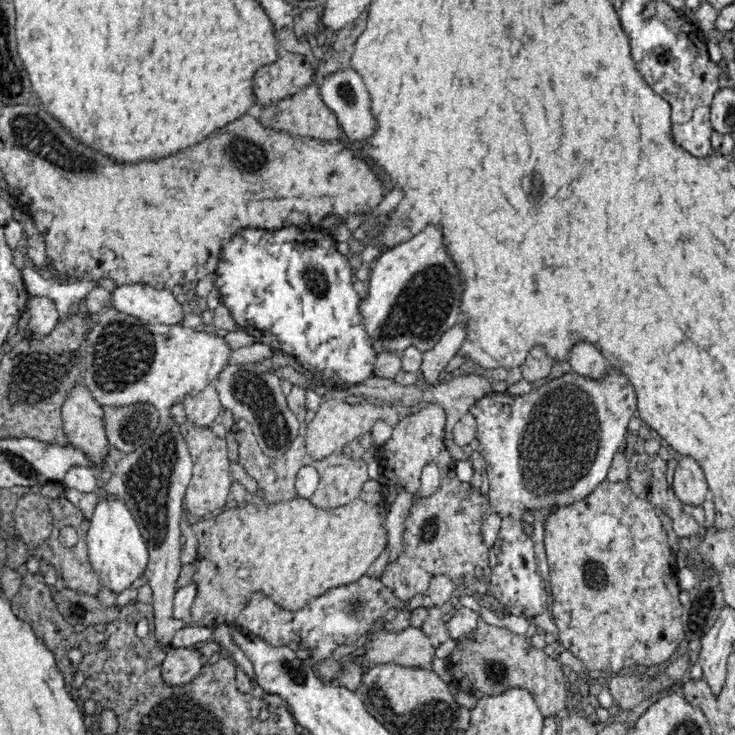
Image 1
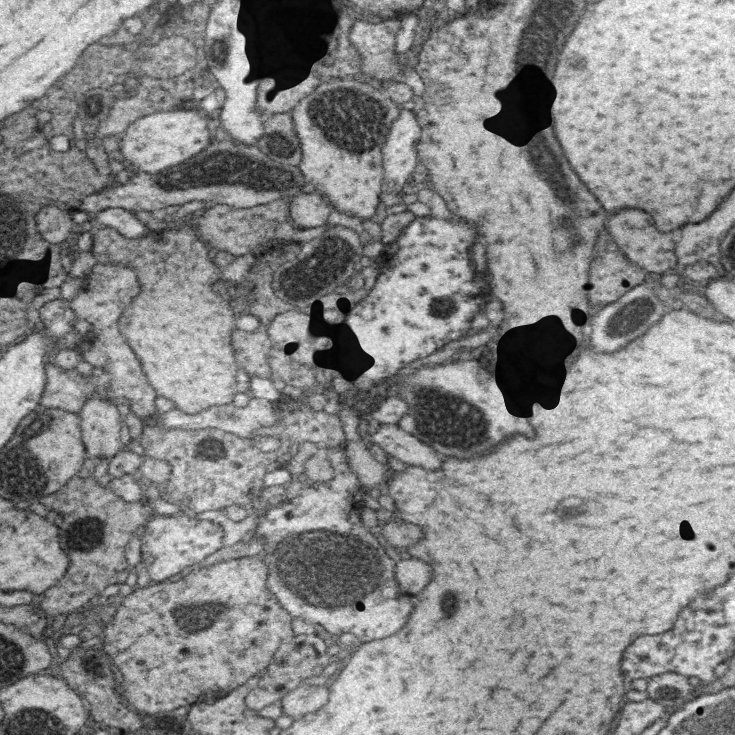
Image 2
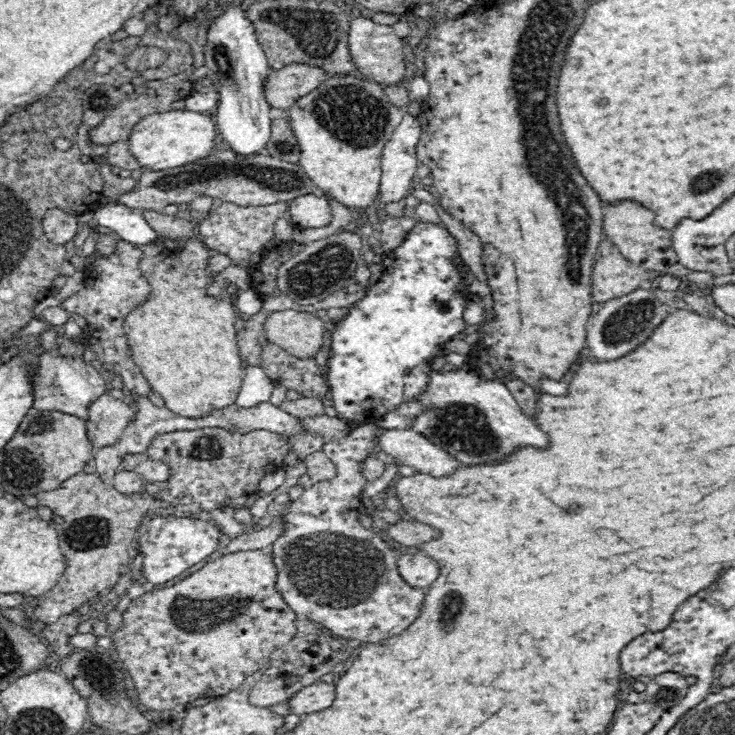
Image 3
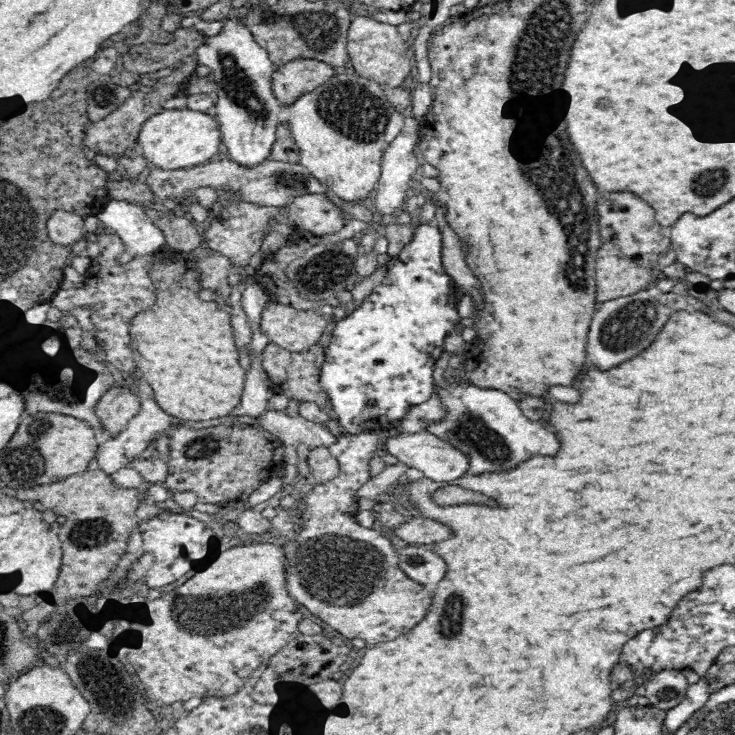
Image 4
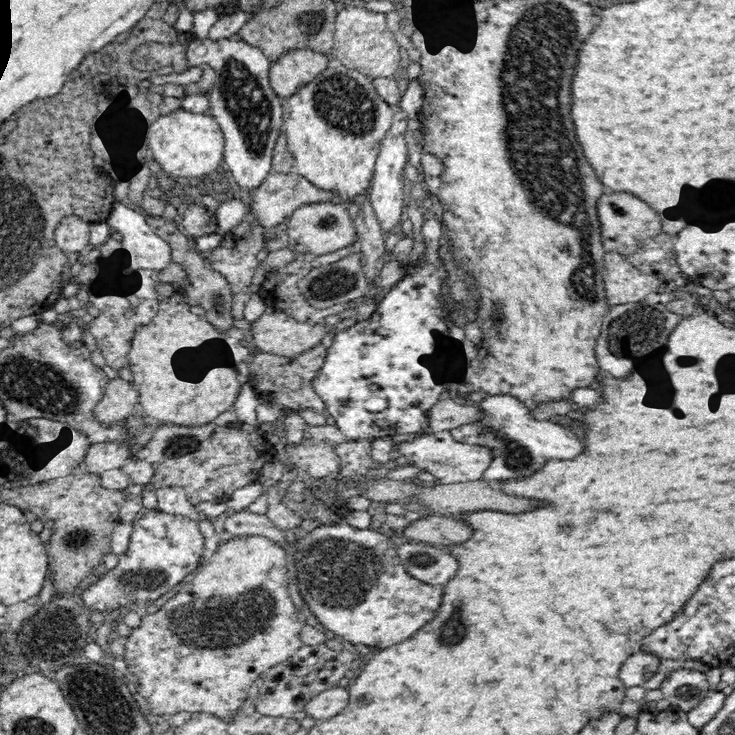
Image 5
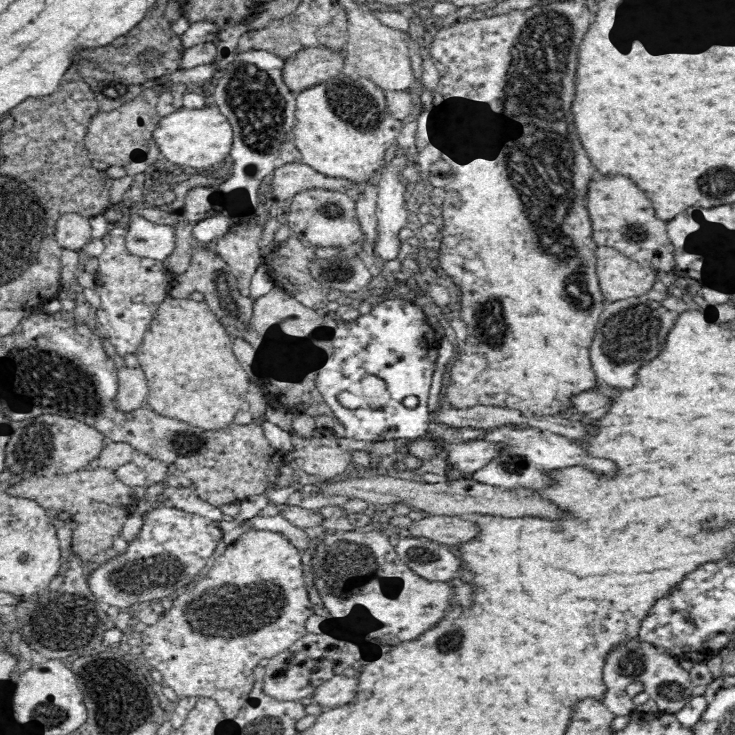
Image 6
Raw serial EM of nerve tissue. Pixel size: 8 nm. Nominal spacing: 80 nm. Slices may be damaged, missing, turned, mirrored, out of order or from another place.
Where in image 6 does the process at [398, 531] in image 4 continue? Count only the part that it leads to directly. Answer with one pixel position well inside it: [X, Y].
[448, 530]

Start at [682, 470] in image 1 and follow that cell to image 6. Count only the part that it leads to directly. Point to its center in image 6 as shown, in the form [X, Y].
[339, 691]

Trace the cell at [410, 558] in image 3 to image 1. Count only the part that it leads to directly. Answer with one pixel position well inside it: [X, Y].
[585, 359]

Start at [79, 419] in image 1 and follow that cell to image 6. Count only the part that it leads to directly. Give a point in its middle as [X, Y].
[318, 64]

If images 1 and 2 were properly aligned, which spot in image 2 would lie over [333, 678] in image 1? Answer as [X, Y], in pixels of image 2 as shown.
[55, 375]

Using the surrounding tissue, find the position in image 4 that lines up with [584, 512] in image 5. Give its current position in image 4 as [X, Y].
[573, 517]

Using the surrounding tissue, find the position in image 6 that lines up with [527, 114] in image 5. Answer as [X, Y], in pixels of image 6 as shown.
[528, 119]

